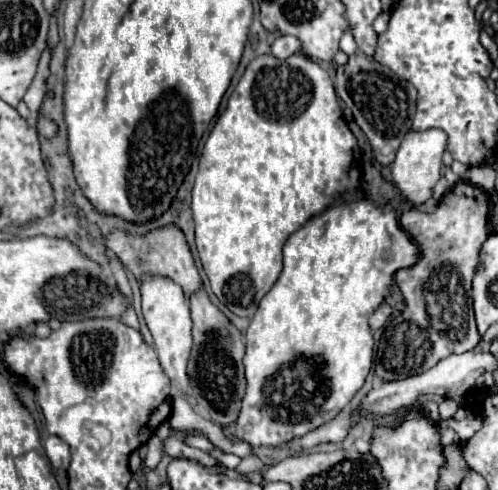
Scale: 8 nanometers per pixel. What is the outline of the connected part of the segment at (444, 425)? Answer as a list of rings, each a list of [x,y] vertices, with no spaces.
[[[470,415],[470,417],[466,417],[466,419],[462,419],[462,421],[454,421],[454,419],[450,419],[448,421],[439,422],[438,429],[440,434],[442,434],[446,429],[452,428],[456,431],[456,435],[458,435],[458,439],[460,441],[468,441],[480,427],[482,427],[482,417],[480,415]]]

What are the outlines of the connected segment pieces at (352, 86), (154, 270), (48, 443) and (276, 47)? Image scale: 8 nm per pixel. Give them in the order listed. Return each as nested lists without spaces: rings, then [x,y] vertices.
[[[354,53],[346,65],[338,65],[334,87],[338,97],[352,111],[358,127],[366,133],[376,161],[382,165],[390,165],[404,135],[410,131],[414,121],[414,113],[416,113],[414,85],[400,79],[388,67],[374,63],[374,57],[364,53]]]
[[[166,227],[166,229],[150,233],[146,237],[130,237],[130,235],[114,231],[108,237],[106,245],[108,245],[108,249],[112,249],[122,259],[122,263],[128,265],[128,269],[138,279],[142,279],[146,275],[168,277],[168,279],[172,279],[174,283],[178,283],[182,287],[186,299],[190,299],[194,293],[198,293],[202,289],[202,279],[200,279],[198,269],[194,265],[194,259],[192,259],[192,253],[188,249],[188,243],[184,239],[184,233],[176,227]]]
[[[48,435],[46,441],[44,441],[44,447],[46,447],[46,455],[48,455],[48,459],[50,459],[54,469],[66,469],[68,467],[68,463],[70,463],[70,449],[60,437]]]
[[[284,35],[284,37],[278,37],[274,43],[272,43],[272,55],[278,57],[278,59],[286,59],[290,55],[294,55],[296,51],[302,49],[302,43],[298,37],[294,35]]]

